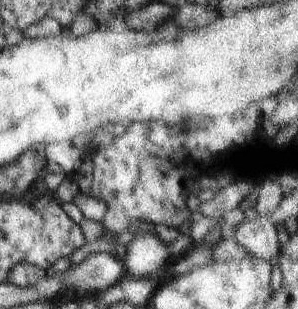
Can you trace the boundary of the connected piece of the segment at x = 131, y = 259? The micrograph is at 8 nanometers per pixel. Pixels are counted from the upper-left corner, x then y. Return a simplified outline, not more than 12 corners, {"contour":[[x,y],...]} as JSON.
{"contour":[[135,230],[126,246],[130,277],[157,277],[171,259],[155,230]]}

